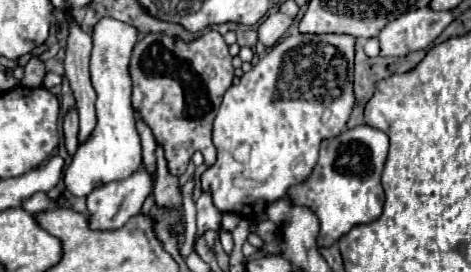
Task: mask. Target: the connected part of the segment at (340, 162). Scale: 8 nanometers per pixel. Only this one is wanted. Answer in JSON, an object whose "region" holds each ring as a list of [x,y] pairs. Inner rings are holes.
{"region":[[[358,125],[322,141],[320,159],[312,173],[302,183],[288,189],[288,201],[292,205],[308,207],[318,217],[318,247],[330,247],[354,225],[370,223],[380,217],[384,205],[380,173],[384,169],[386,155],[388,135],[370,125]]]}

